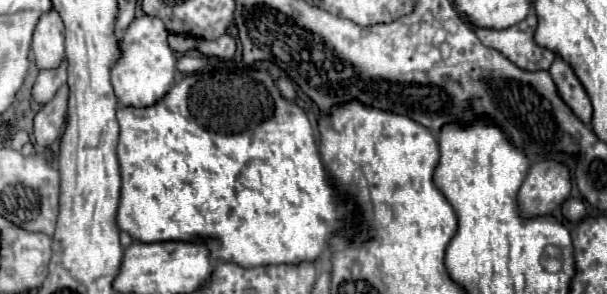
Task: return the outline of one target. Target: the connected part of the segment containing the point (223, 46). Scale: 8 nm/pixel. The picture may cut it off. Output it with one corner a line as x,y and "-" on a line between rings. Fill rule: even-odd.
224,34
224,36
220,36
218,40
212,40
212,42
200,40
200,42
196,44
196,50
198,50
200,54
208,56
208,58
230,60
230,58
234,58
234,54
236,54
236,40
234,40
234,36

